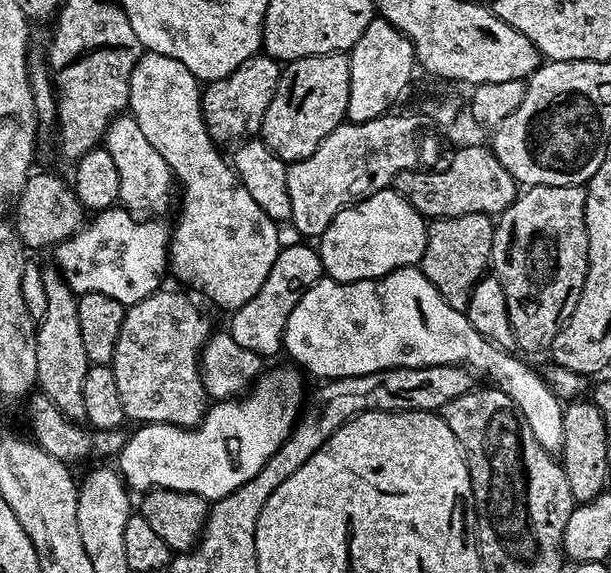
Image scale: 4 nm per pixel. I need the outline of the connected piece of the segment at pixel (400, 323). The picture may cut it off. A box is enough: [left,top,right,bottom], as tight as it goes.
[283,268,564,455]

